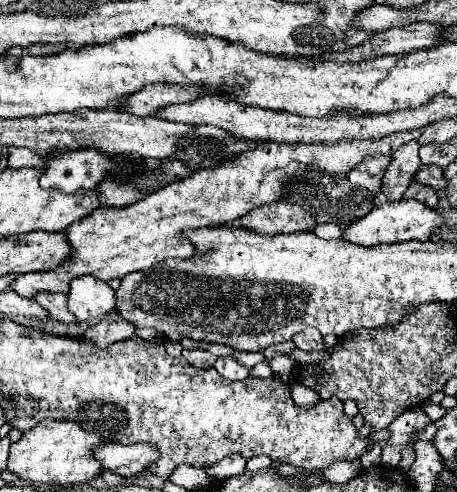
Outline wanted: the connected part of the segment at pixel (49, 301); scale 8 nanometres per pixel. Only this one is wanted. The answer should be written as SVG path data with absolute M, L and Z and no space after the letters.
M36 294L36 302L50 314L52 320L58 320L58 322L76 322L76 318L70 314L70 310L66 308L66 302L68 302L68 296L64 294Z

